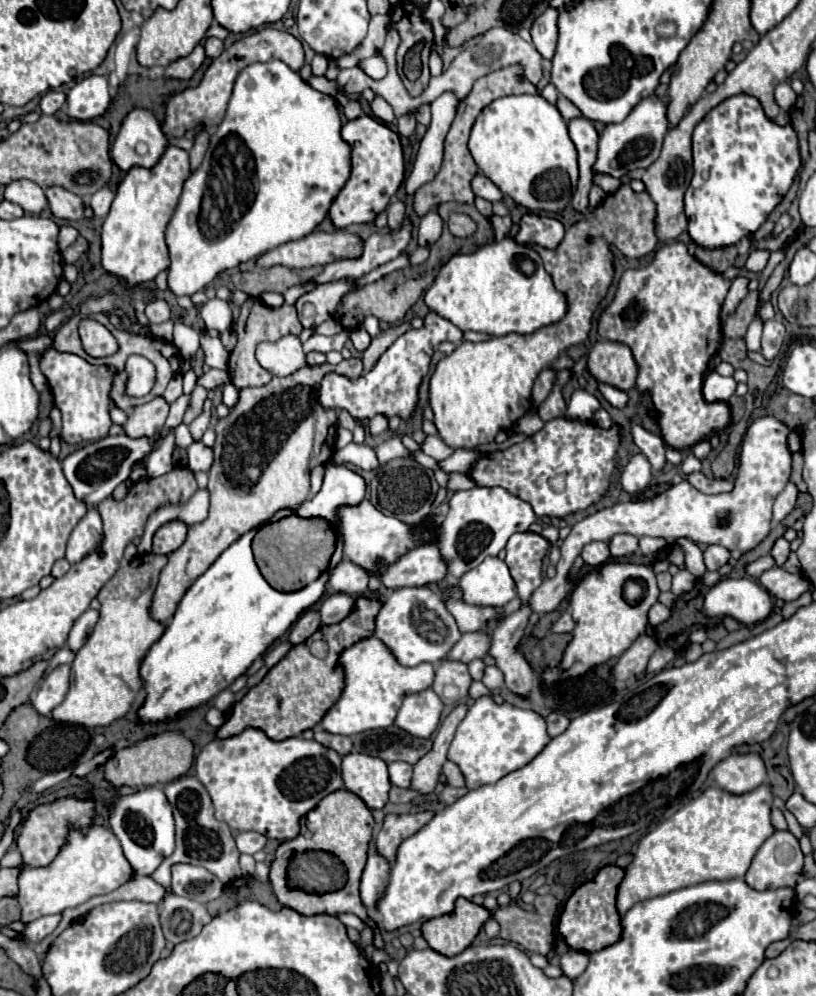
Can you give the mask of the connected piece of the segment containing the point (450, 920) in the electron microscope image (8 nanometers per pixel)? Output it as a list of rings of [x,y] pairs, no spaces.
[[[458,899],[452,913],[424,921],[422,937],[434,951],[454,957],[474,941],[488,917],[490,913],[484,907],[468,899]]]

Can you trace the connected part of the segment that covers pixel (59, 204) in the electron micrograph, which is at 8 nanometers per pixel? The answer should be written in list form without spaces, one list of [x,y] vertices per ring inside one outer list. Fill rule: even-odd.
[[[50,187],[46,189],[46,197],[54,217],[66,219],[66,221],[76,221],[84,217],[84,201],[80,195],[70,193],[62,187]]]

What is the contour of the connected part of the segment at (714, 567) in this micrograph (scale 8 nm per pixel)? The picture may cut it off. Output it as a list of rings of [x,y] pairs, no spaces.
[[[708,545],[704,549],[704,561],[708,571],[718,571],[724,563],[728,563],[728,559],[730,559],[730,553],[722,545]]]

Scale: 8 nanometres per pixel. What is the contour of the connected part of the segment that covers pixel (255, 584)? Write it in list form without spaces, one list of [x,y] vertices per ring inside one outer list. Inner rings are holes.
[[[254,529],[236,539],[208,571],[194,581],[164,635],[148,651],[140,669],[146,687],[146,701],[138,711],[142,723],[176,717],[230,687],[272,641],[284,635],[288,627],[324,595],[328,573],[322,573],[314,583],[292,593],[270,587],[254,561],[250,547],[252,537]]]

